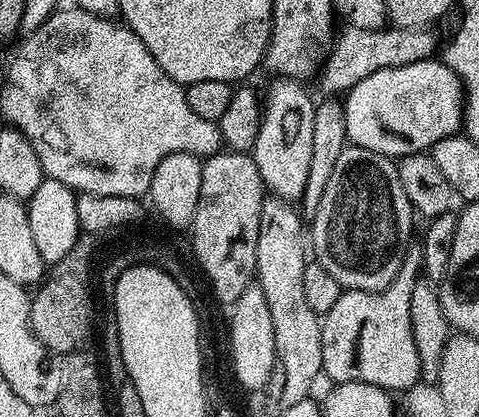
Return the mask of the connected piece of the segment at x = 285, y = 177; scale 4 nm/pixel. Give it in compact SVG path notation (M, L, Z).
M276 79L273 82L268 94L262 97L260 126L250 156L262 175L265 190L273 197L296 203L306 191L310 154L314 148L316 105L301 82L291 79Z

